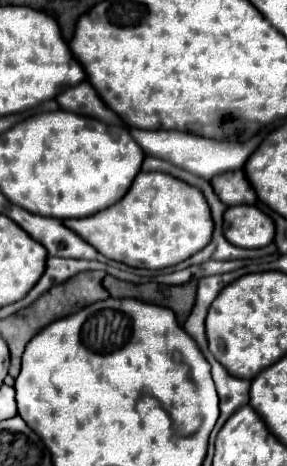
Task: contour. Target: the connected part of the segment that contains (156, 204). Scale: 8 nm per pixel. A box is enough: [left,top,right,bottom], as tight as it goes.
[64,172,214,270]

